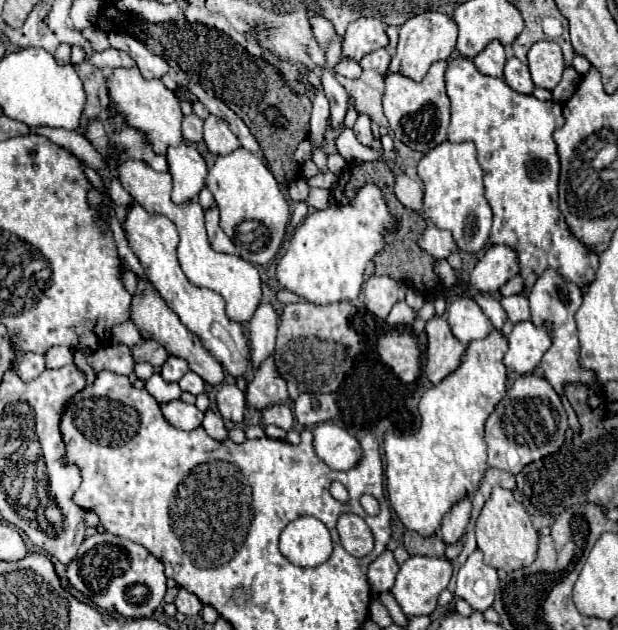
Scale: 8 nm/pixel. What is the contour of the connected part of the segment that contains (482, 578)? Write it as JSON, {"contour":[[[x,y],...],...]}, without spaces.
{"contour":[[[474,550],[456,576],[456,596],[464,598],[474,610],[484,612],[492,606],[498,590],[498,574],[484,564],[482,552]]]}

